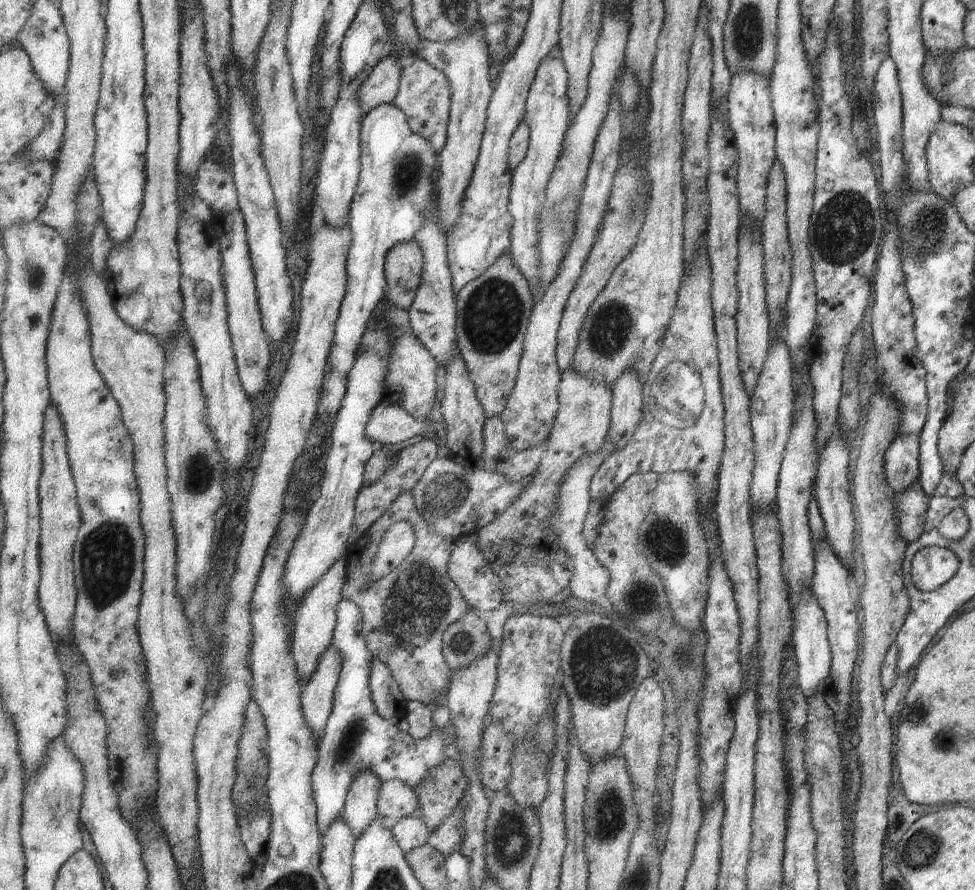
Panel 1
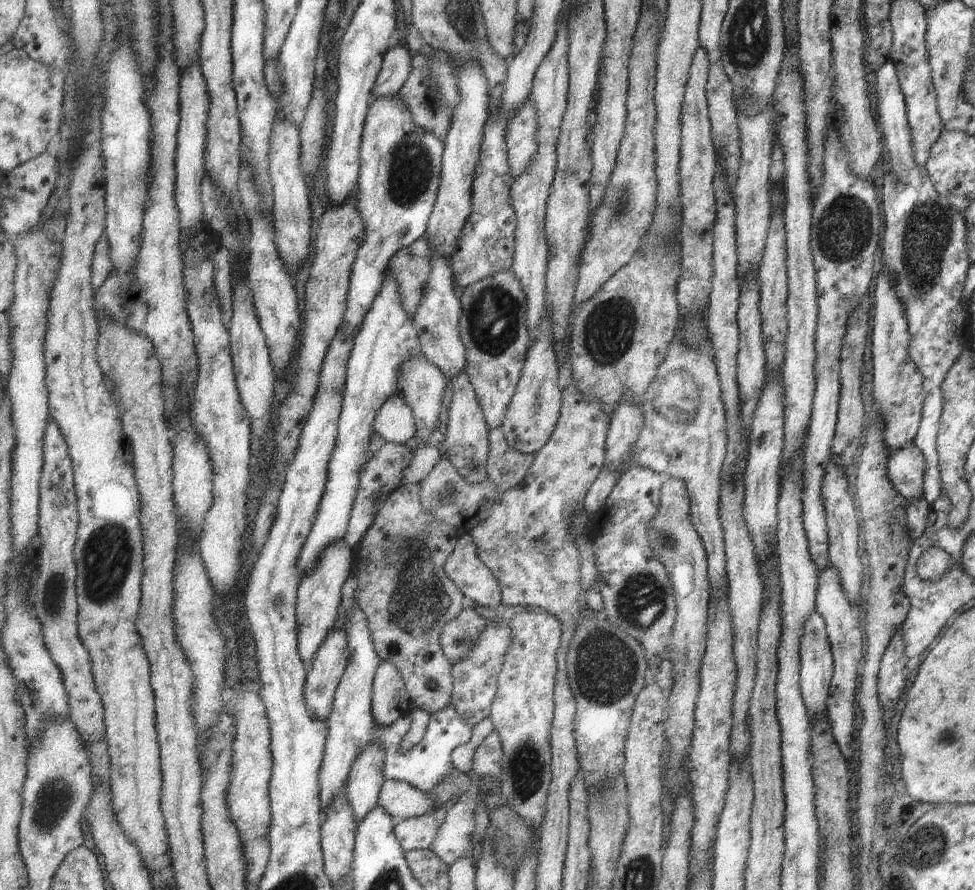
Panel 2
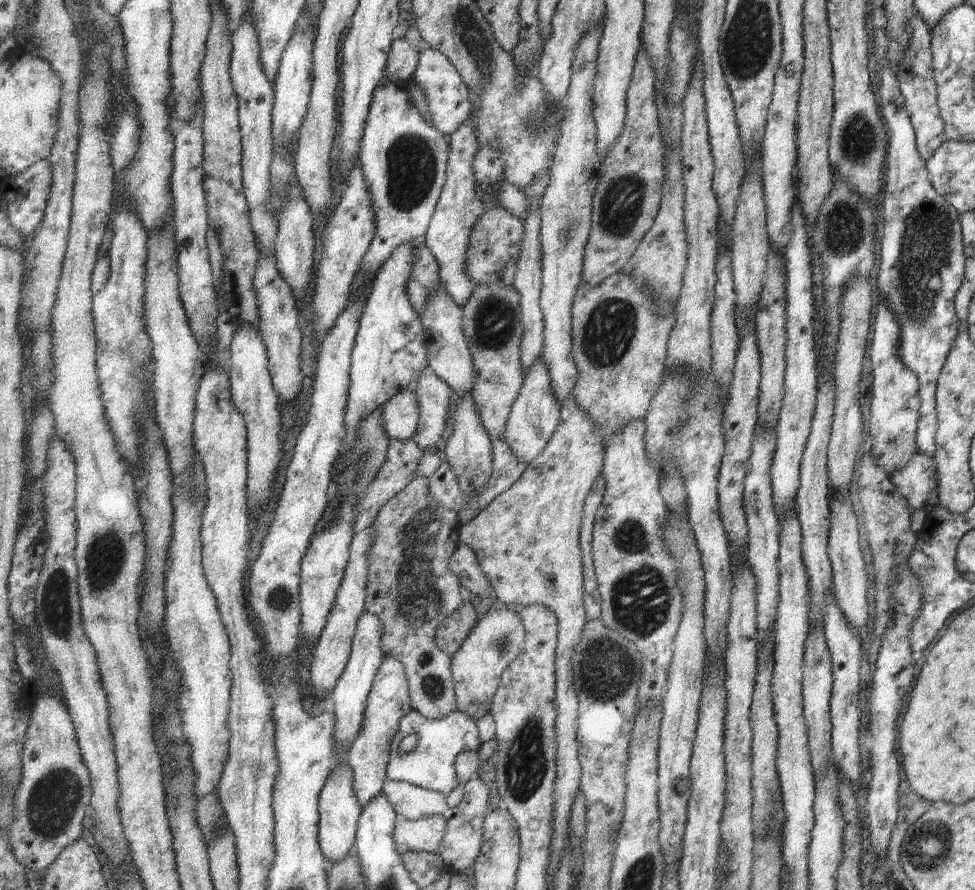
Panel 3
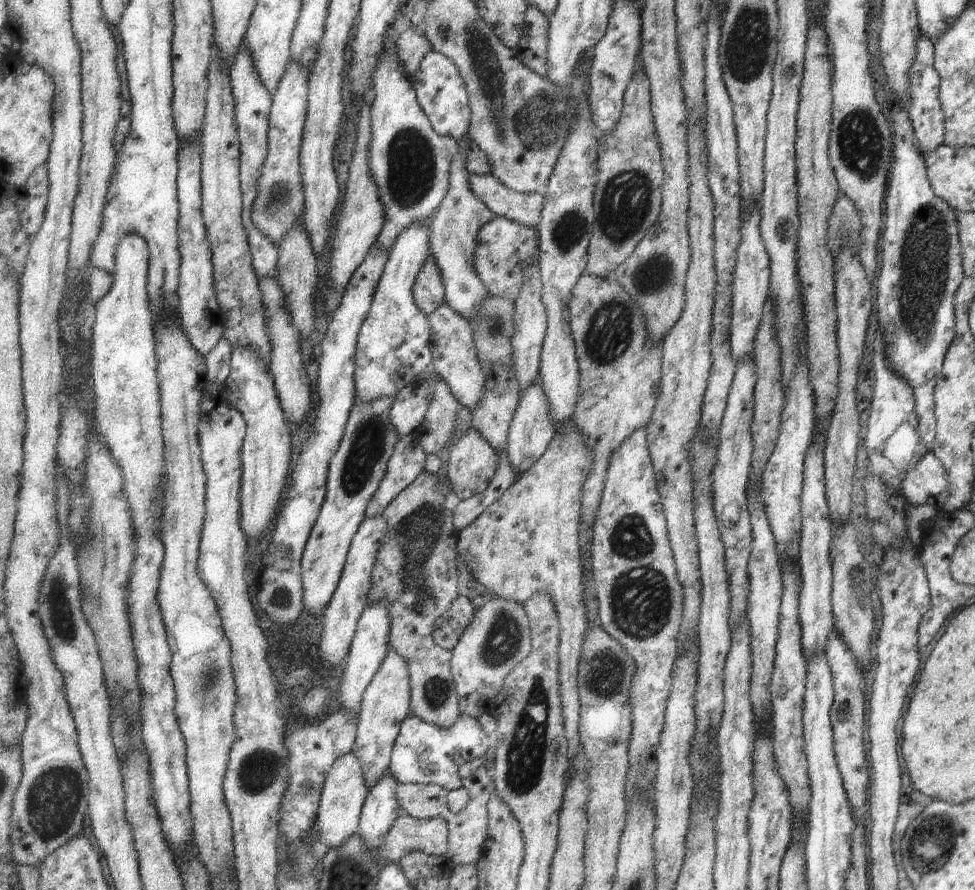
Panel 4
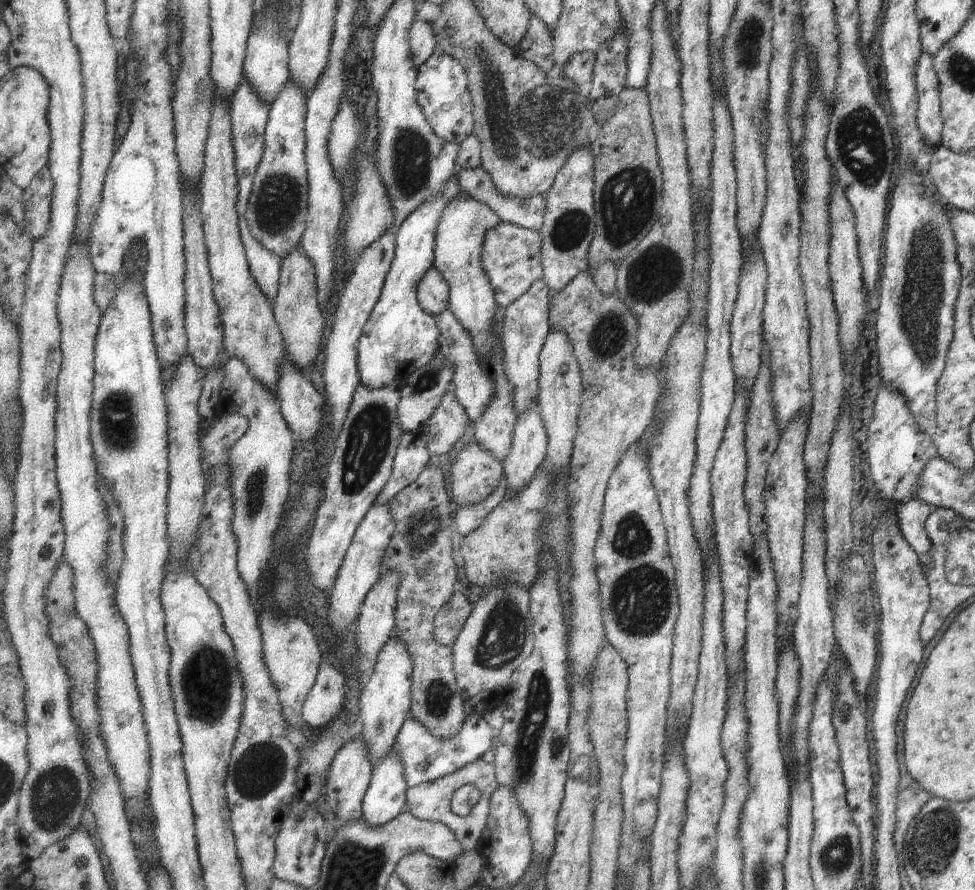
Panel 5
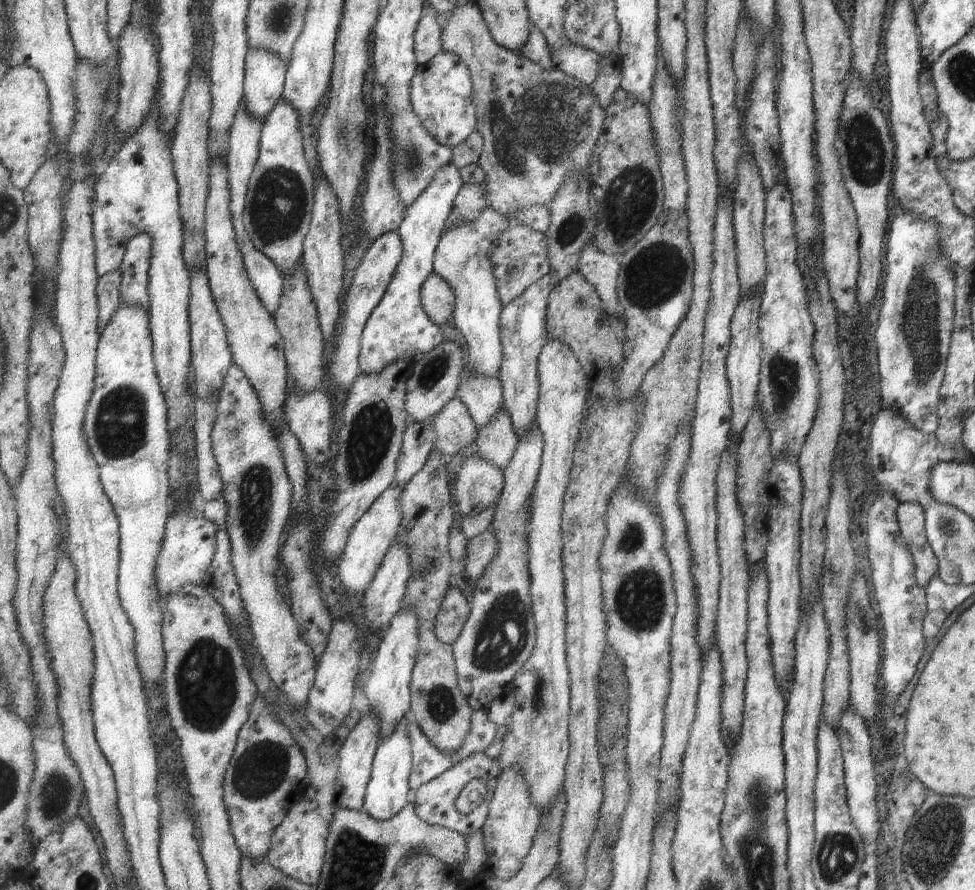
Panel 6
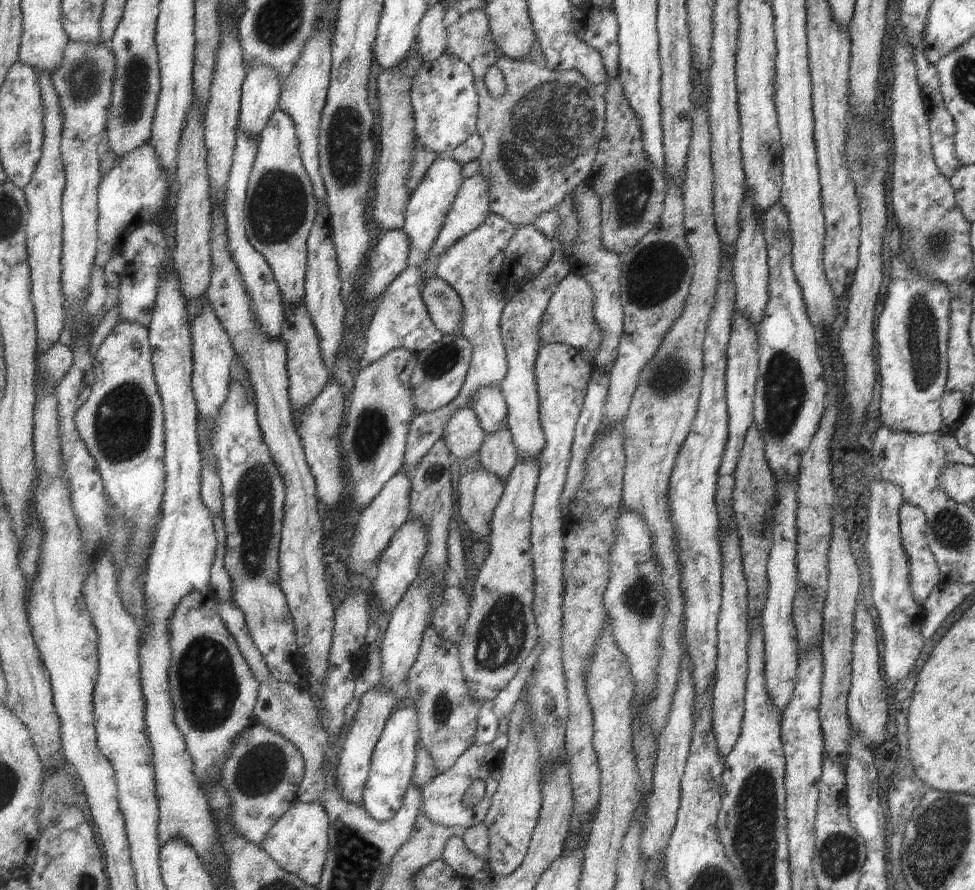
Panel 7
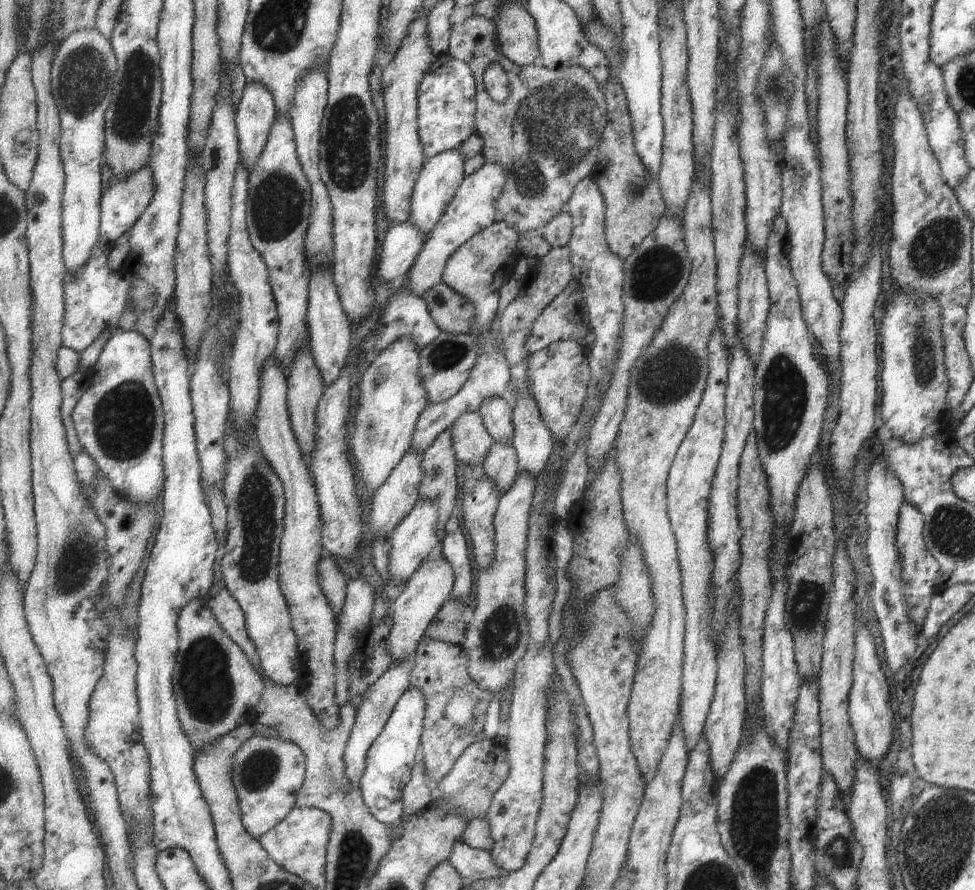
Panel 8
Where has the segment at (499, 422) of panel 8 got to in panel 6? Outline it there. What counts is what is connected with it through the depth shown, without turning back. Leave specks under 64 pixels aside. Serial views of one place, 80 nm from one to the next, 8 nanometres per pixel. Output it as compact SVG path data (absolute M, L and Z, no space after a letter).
M465 372L458 398L468 406L473 420L476 421L481 429L492 423L493 420L496 419L496 416L504 410L504 386L500 379L480 377L469 372Z

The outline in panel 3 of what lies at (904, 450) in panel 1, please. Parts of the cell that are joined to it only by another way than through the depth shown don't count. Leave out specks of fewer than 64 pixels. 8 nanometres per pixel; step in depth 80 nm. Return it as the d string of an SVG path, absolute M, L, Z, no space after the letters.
M919 451L913 453L905 464L895 466L890 474L891 482L907 500L911 510L928 506L930 494L937 486L936 478L934 459Z

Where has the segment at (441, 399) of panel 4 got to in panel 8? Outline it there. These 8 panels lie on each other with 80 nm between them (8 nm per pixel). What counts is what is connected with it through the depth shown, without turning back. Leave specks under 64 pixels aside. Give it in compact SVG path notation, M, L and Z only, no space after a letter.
M465 412L451 428L453 448L460 465L484 465L494 439L484 426L480 413Z

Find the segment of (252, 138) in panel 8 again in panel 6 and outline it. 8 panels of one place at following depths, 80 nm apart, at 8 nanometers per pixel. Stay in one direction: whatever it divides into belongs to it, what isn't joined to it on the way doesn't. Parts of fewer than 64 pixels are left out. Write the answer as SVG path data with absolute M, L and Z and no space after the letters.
M251 49L246 60L244 100L254 117L266 116L281 102L288 64L265 49Z

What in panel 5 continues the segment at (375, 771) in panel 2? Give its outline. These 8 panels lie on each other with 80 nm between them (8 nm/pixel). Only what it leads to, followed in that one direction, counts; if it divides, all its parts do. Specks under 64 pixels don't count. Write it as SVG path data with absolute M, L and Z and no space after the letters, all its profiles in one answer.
M393 634L393 638L384 644L383 651L380 652L372 671L369 681L359 696L360 713L358 715L363 722L361 735L365 737L366 743L370 746L375 768L376 764L386 757L388 750L396 743L398 734L411 715L414 660L409 652L408 644Z

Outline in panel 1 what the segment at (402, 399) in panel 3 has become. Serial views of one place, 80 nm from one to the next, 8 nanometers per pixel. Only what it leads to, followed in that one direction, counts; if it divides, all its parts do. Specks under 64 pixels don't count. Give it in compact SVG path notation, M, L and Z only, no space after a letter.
M382 402L375 410L373 410L369 424L365 426L369 440L379 447L382 444L401 444L405 440L415 438L415 436L424 435L429 436L429 431L435 431L433 426L429 426L427 420L417 420L416 417L411 416L405 408L401 408L399 404L391 404L391 402Z

